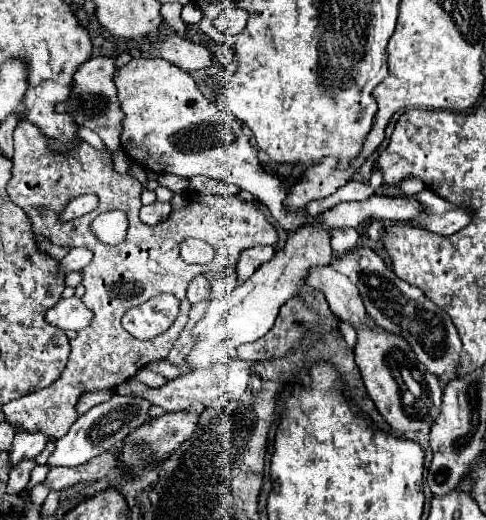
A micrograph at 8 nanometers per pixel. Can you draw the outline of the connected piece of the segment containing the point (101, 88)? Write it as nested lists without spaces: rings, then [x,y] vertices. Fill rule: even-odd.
[[[110,57],[88,59],[78,67],[74,75],[72,97],[56,107],[58,111],[70,111],[78,125],[98,133],[110,153],[116,153],[120,149],[120,133],[122,133],[122,111],[116,99],[116,85],[112,81],[114,71],[116,71],[116,63]]]

